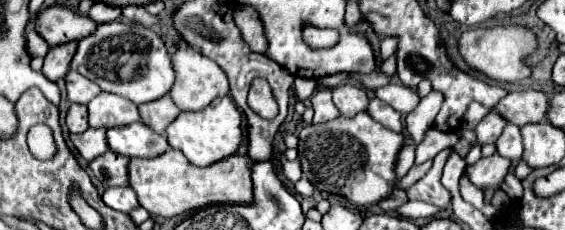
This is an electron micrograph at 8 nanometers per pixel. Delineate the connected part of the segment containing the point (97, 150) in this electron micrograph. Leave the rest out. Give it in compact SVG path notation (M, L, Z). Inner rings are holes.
M88 128L88 132L70 134L70 140L72 140L74 148L80 152L80 156L90 162L108 150L104 132L106 132L104 128Z

